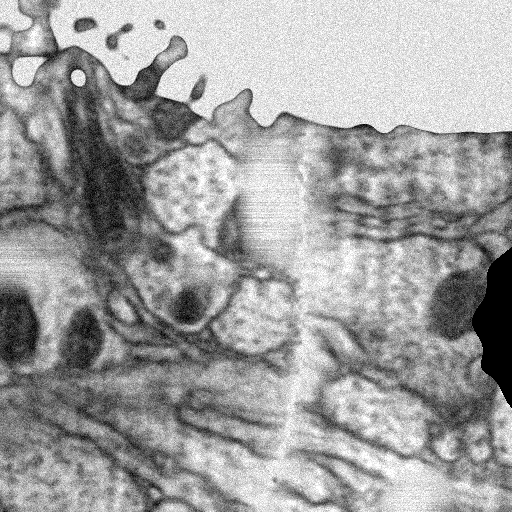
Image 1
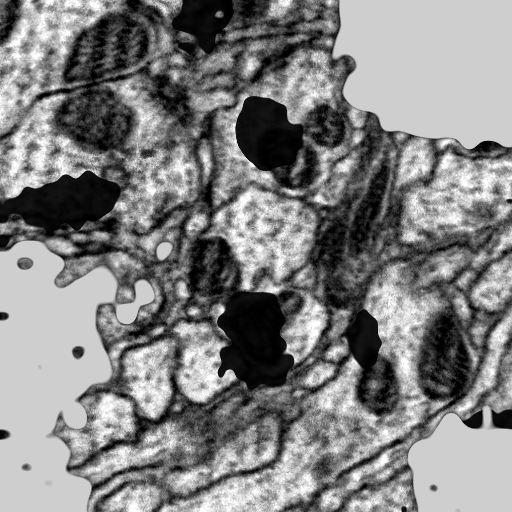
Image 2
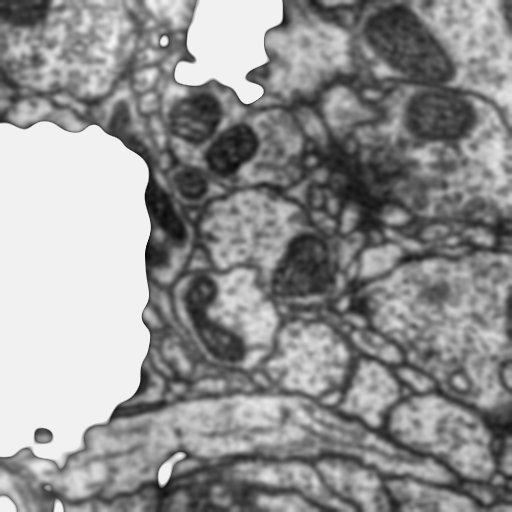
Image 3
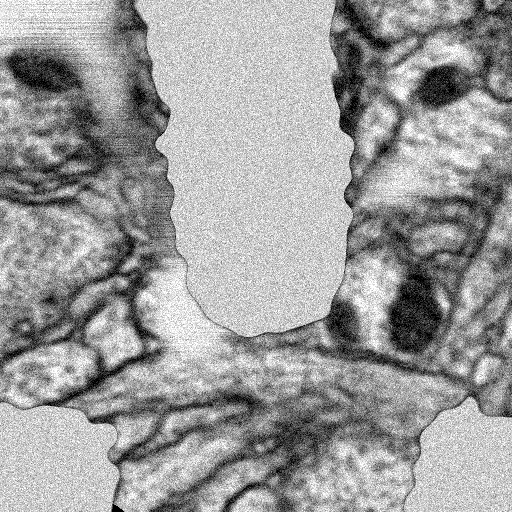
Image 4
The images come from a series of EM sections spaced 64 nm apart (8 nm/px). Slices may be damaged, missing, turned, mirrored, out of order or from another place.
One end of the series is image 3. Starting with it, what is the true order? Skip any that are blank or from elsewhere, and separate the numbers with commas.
3, 4, 1, 2

